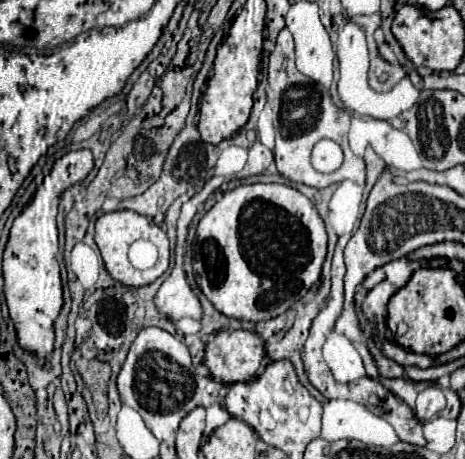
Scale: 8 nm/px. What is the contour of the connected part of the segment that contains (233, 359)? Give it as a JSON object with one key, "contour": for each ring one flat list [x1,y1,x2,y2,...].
{"contour":[[220,330,218,334,210,336,206,344,206,356,204,364,208,366,212,378,224,382,224,384,236,384,236,382,248,382,258,374,260,362,264,358,264,340,256,332,246,332,246,330]]}

